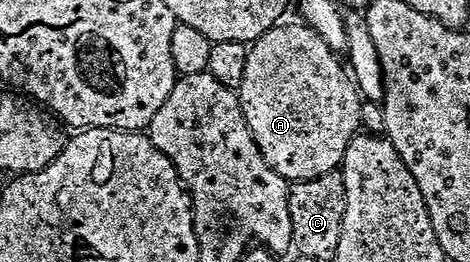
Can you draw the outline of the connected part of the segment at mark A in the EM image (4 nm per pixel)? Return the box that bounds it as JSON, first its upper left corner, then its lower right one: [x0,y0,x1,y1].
[238,22,362,182]

